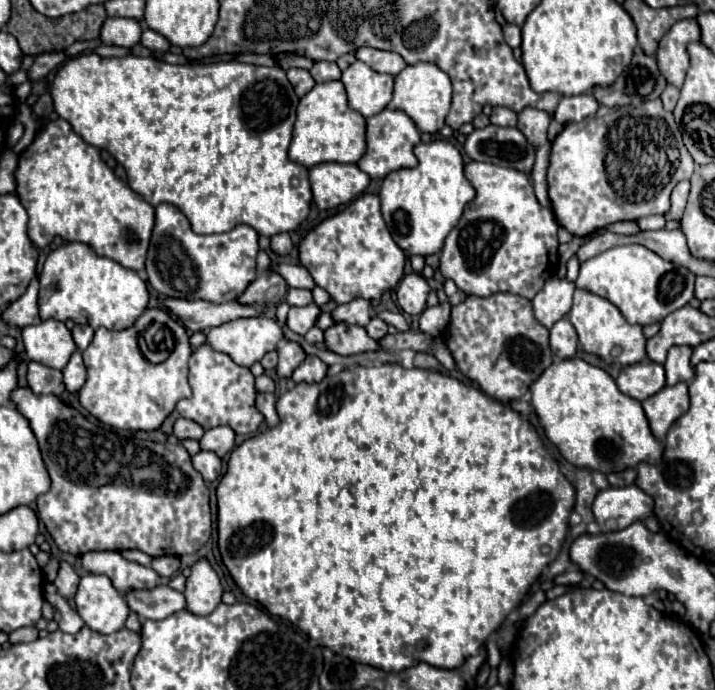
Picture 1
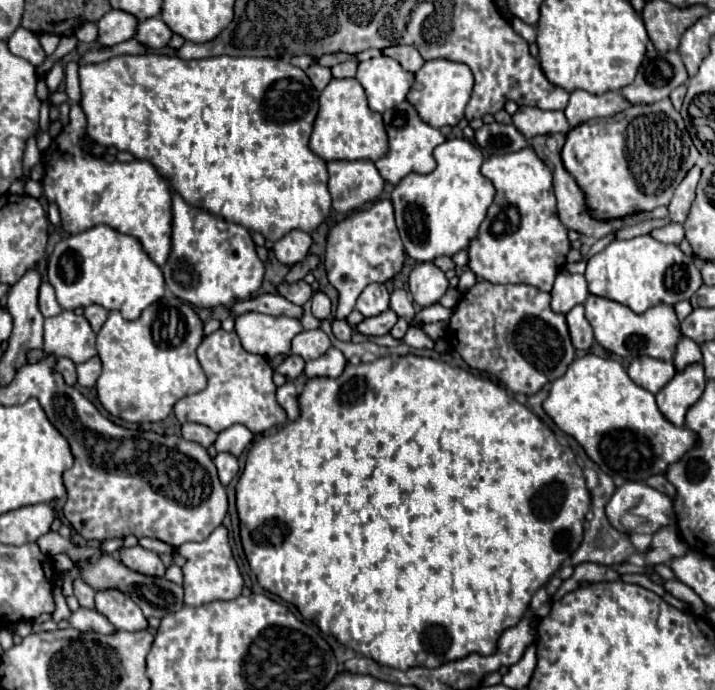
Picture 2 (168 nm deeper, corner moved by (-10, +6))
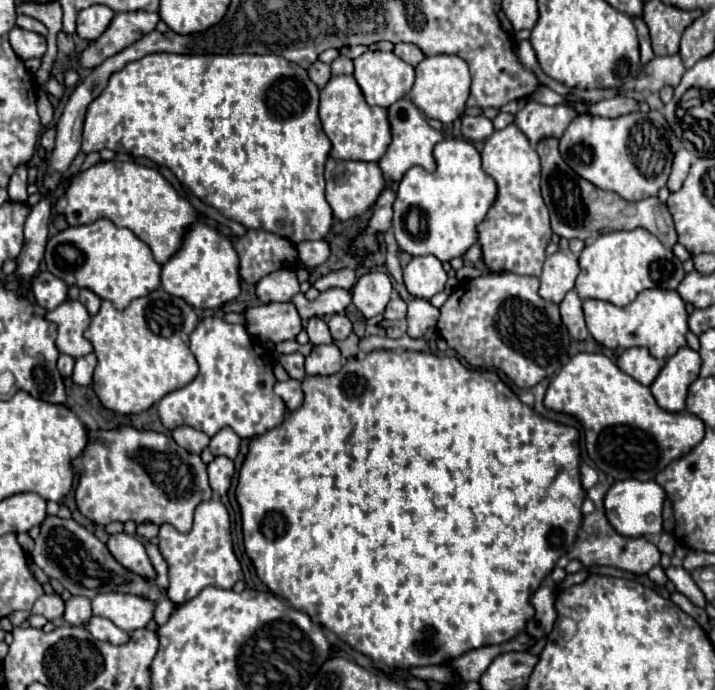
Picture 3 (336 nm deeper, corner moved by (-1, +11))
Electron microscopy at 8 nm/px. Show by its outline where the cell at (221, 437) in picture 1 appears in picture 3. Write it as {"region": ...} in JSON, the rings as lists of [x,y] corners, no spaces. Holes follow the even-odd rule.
{"region":[[[222,428],[218,434],[212,436],[210,440],[210,452],[214,456],[228,456],[228,458],[236,458],[238,448],[240,448],[240,436],[232,430],[232,428]]]}

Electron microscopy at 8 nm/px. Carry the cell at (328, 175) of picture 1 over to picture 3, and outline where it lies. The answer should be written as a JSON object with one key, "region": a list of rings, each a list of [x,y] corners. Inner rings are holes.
{"region":[[[328,158],[324,168],[326,178],[326,200],[336,218],[348,220],[352,216],[364,214],[378,198],[382,188],[386,186],[382,172],[376,162],[356,162],[356,160],[334,160]]]}

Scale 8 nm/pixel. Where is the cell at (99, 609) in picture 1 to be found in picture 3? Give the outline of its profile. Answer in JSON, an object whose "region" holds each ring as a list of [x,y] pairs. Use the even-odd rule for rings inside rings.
{"region":[[[108,592],[92,598],[92,612],[96,616],[112,620],[118,628],[132,632],[144,628],[152,620],[154,602],[132,594]]]}

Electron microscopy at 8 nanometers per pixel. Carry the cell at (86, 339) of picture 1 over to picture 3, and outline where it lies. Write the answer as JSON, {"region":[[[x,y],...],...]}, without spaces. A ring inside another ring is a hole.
{"region":[[[80,290],[80,298],[78,300],[86,306],[86,310],[88,310],[90,316],[96,316],[98,314],[102,300],[92,290]]]}

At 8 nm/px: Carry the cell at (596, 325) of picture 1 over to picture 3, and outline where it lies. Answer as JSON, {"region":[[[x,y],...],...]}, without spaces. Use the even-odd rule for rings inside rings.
{"region":[[[644,290],[638,298],[628,304],[626,308],[618,308],[604,300],[584,300],[582,304],[586,326],[594,340],[606,348],[632,348],[644,346],[654,358],[670,358],[680,348],[686,346],[686,332],[688,332],[688,314],[684,308],[684,300],[674,290]]]}

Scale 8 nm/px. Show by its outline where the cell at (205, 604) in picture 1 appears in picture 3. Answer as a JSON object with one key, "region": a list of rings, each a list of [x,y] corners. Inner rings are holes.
{"region":[[[212,498],[208,502],[202,502],[196,508],[194,514],[194,528],[188,534],[180,534],[170,524],[160,526],[160,552],[164,560],[168,562],[168,598],[174,604],[182,604],[186,600],[192,600],[202,588],[216,586],[216,588],[232,588],[242,578],[242,568],[238,558],[232,550],[232,538],[230,538],[230,518],[224,508],[224,504],[218,498]]]}

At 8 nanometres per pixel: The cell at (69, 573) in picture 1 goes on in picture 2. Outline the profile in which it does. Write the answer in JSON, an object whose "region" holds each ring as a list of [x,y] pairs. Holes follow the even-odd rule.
{"region":[[[75,579],[73,589],[75,589],[75,597],[77,597],[77,601],[79,601],[81,607],[85,607],[85,609],[95,609],[95,591],[93,591],[87,583]]]}

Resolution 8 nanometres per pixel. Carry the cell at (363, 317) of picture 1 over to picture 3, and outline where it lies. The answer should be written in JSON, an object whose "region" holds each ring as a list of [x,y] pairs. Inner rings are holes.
{"region":[[[368,272],[360,276],[352,288],[352,304],[366,316],[378,316],[384,312],[392,294],[392,284],[384,272]]]}

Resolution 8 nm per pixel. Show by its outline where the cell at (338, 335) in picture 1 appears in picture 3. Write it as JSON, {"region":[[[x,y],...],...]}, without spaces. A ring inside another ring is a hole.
{"region":[[[398,296],[392,298],[382,316],[384,316],[384,320],[402,320],[406,316],[406,302],[402,298],[398,298]]]}

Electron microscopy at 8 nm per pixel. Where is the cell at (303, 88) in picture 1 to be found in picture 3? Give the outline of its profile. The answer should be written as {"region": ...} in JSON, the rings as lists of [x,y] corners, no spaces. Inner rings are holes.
{"region":[[[314,62],[310,68],[308,68],[308,76],[310,76],[310,80],[318,86],[318,88],[322,88],[328,80],[330,80],[330,66],[328,64],[324,64],[324,62]]]}

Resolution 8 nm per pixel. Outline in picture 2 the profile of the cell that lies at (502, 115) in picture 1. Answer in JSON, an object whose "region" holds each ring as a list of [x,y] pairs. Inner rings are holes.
{"region":[[[519,107],[519,111],[513,115],[513,123],[527,139],[571,131],[563,111],[543,111],[537,107]]]}

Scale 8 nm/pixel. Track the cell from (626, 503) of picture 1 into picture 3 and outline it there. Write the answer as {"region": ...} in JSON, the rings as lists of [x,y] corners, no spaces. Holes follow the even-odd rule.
{"region":[[[620,480],[614,482],[604,498],[604,510],[610,524],[616,528],[622,536],[650,536],[662,532],[662,504],[664,504],[666,492],[654,482],[640,482],[640,480]]]}

